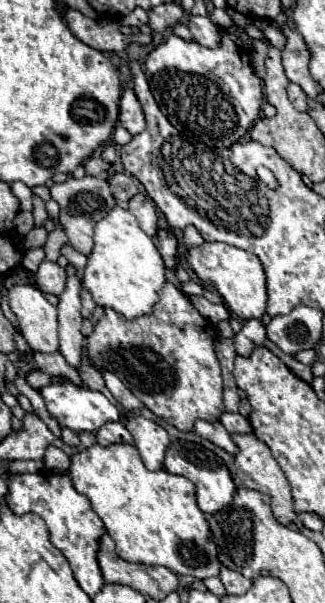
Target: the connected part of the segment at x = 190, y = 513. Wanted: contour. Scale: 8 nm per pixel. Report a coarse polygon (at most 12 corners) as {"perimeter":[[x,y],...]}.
{"perimeter":[[132,444],[72,456],[120,558],[220,574],[196,486]]}

